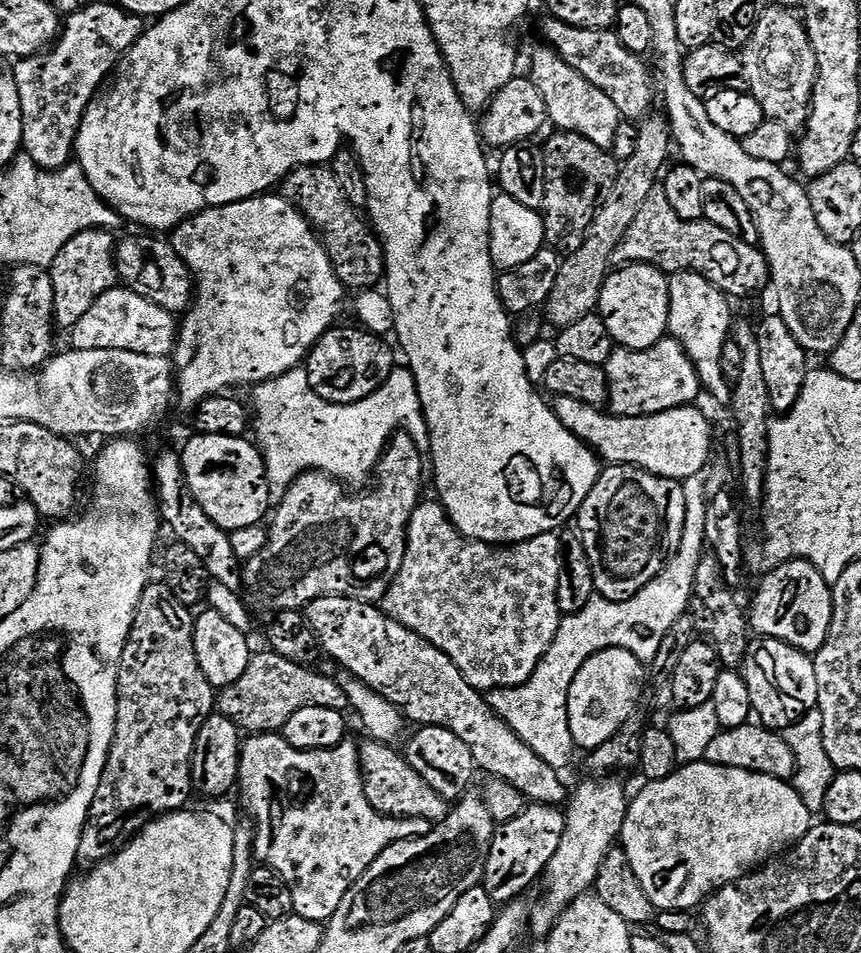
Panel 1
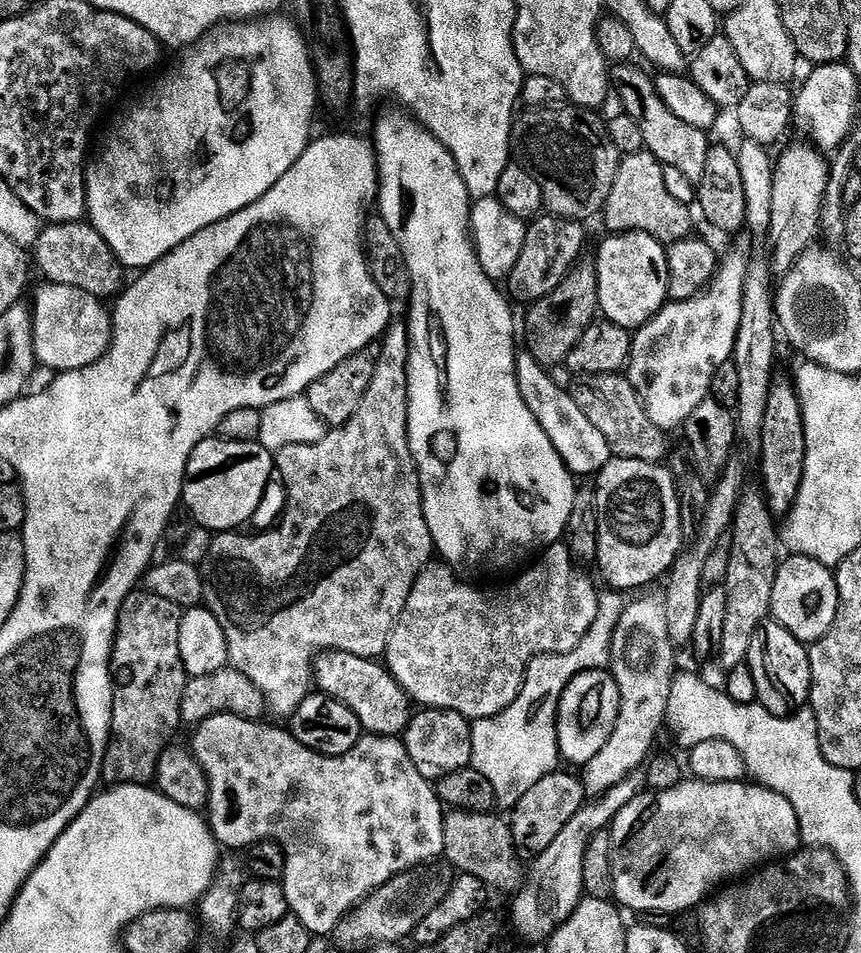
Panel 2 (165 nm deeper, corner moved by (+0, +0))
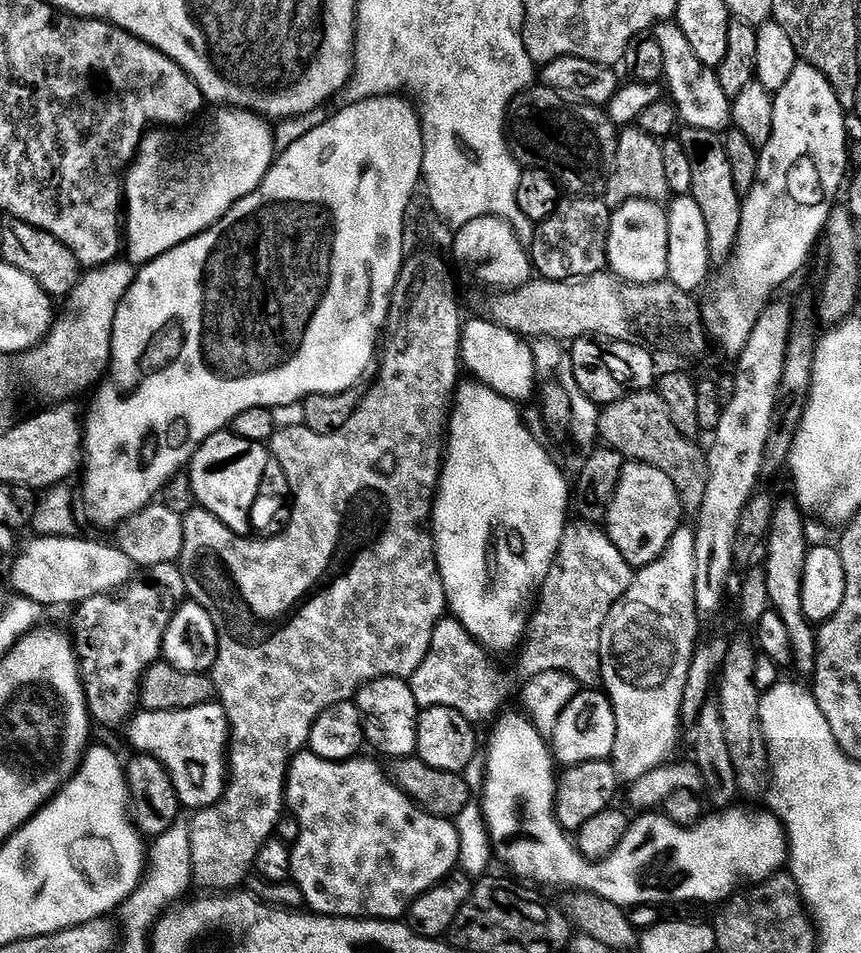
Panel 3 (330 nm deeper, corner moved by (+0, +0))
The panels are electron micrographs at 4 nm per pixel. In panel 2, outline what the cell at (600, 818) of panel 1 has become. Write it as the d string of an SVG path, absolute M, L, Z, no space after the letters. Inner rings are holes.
M636 600L625 607L616 624L610 671L619 687L619 718L606 745L583 767L584 790L592 798L603 796L645 765L651 755L654 736L666 720L669 683L678 672L678 649L670 640L669 627L665 622L659 625L657 637L644 624L644 616L646 609Z

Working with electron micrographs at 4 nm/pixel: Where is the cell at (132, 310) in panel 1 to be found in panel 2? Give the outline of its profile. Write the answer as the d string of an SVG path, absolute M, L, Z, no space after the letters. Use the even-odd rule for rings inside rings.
M52 284L46 287L36 296L36 314L32 325L37 361L53 368L56 374L97 364L112 347L114 316L109 305L97 296L68 285Z

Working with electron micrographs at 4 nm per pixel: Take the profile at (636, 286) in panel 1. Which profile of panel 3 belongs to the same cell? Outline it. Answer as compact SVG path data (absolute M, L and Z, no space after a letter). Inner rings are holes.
M628 200L625 204L619 205L613 212L616 213L613 214L612 221L608 224L607 267L621 279L634 284L656 284L659 280L668 280L668 213L665 205L654 200Z

